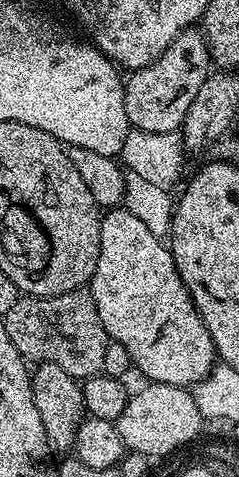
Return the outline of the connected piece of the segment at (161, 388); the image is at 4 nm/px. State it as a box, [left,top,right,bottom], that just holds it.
[115,382,205,459]

